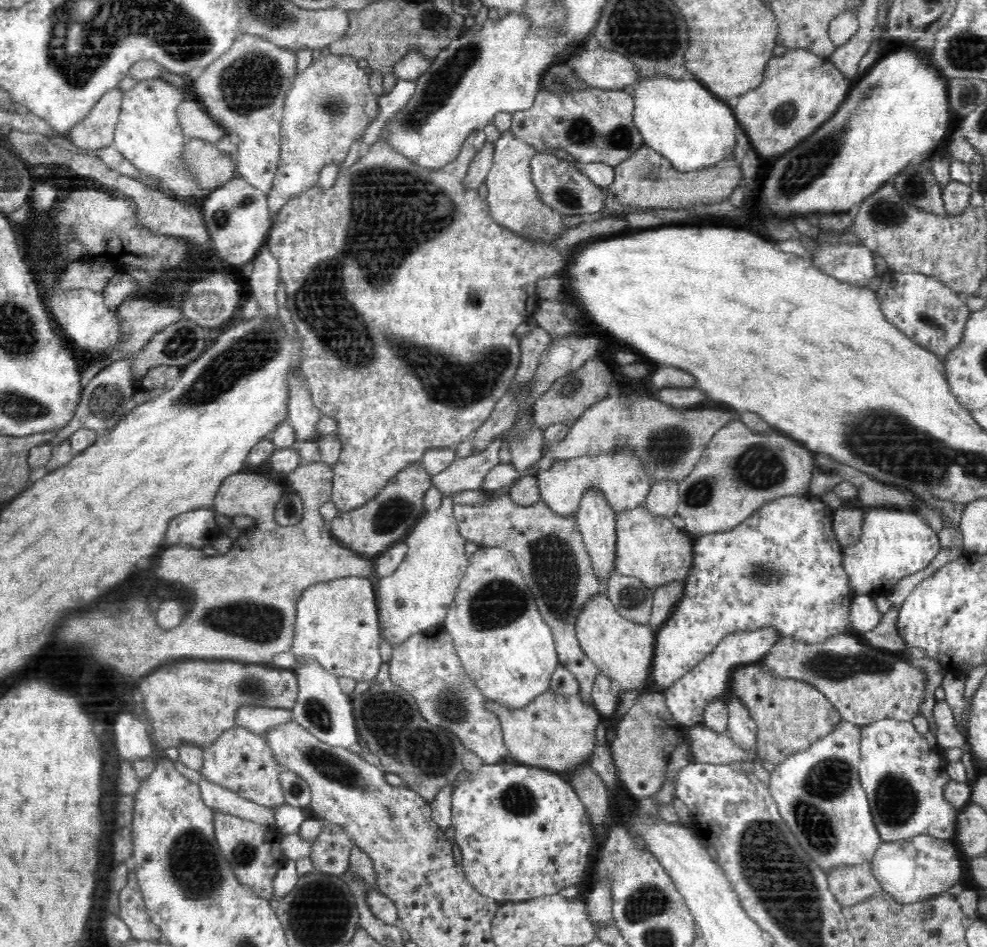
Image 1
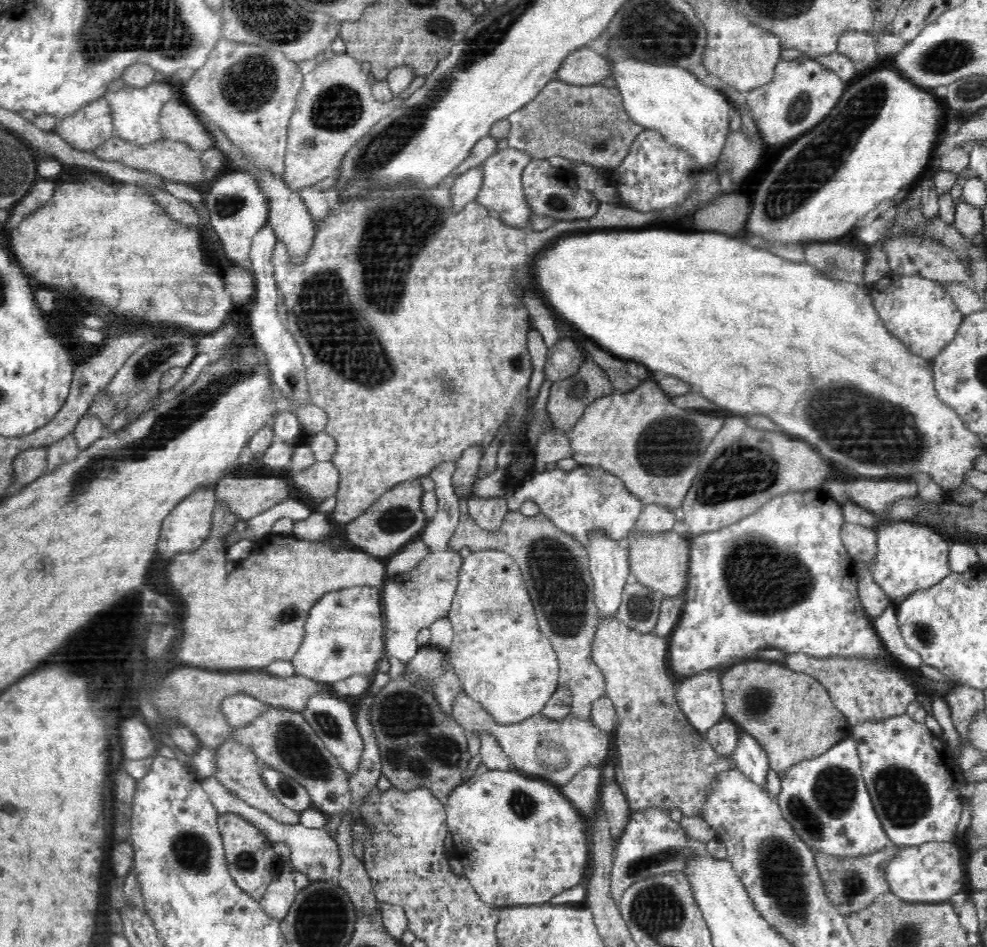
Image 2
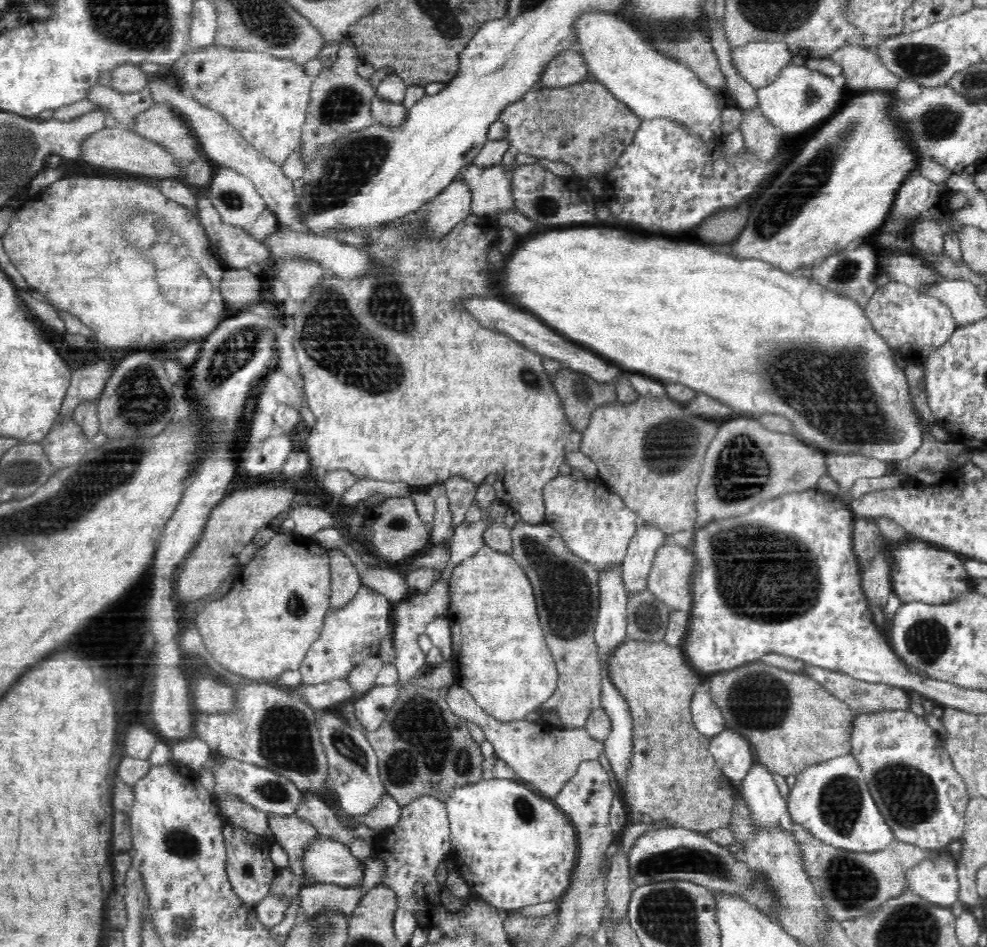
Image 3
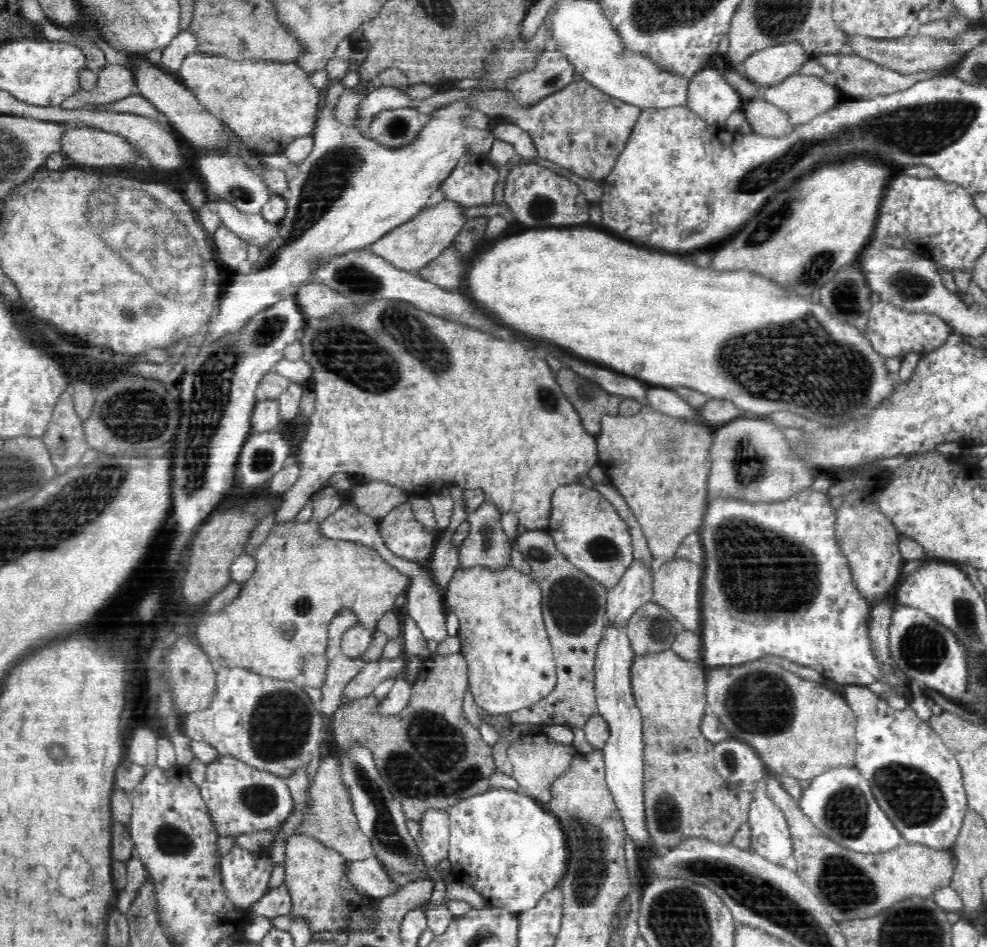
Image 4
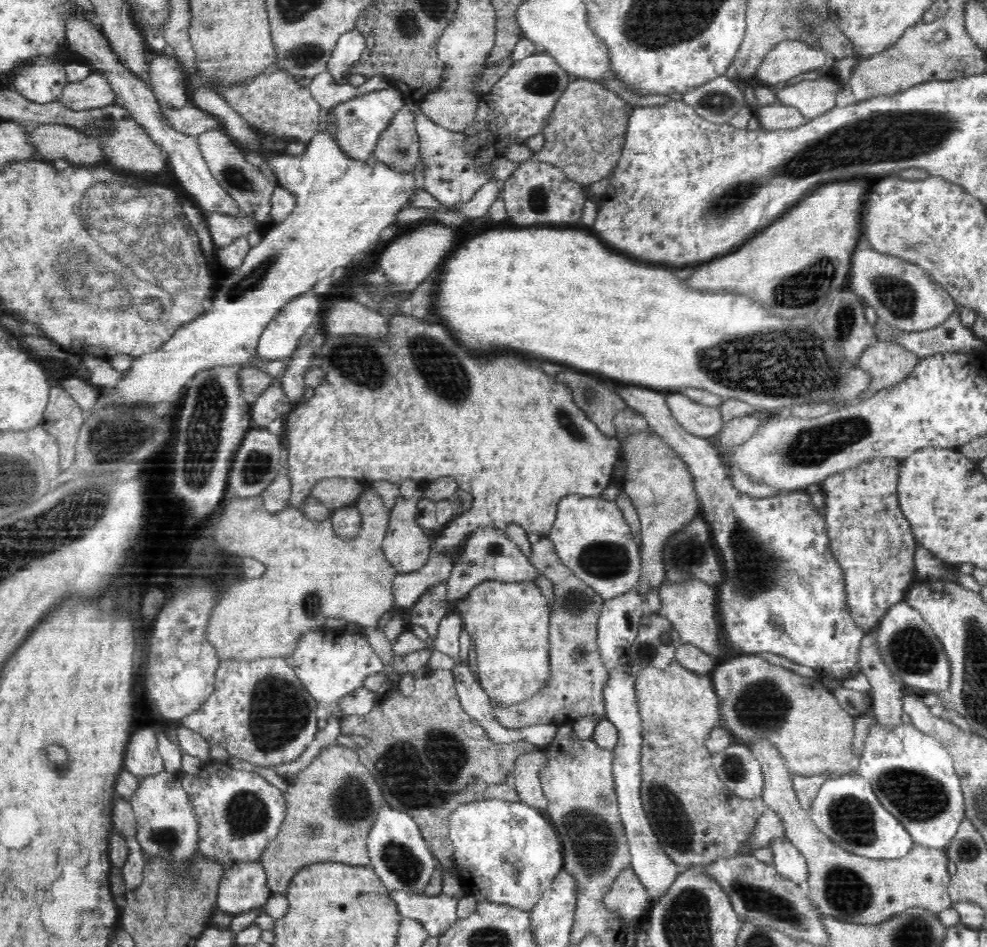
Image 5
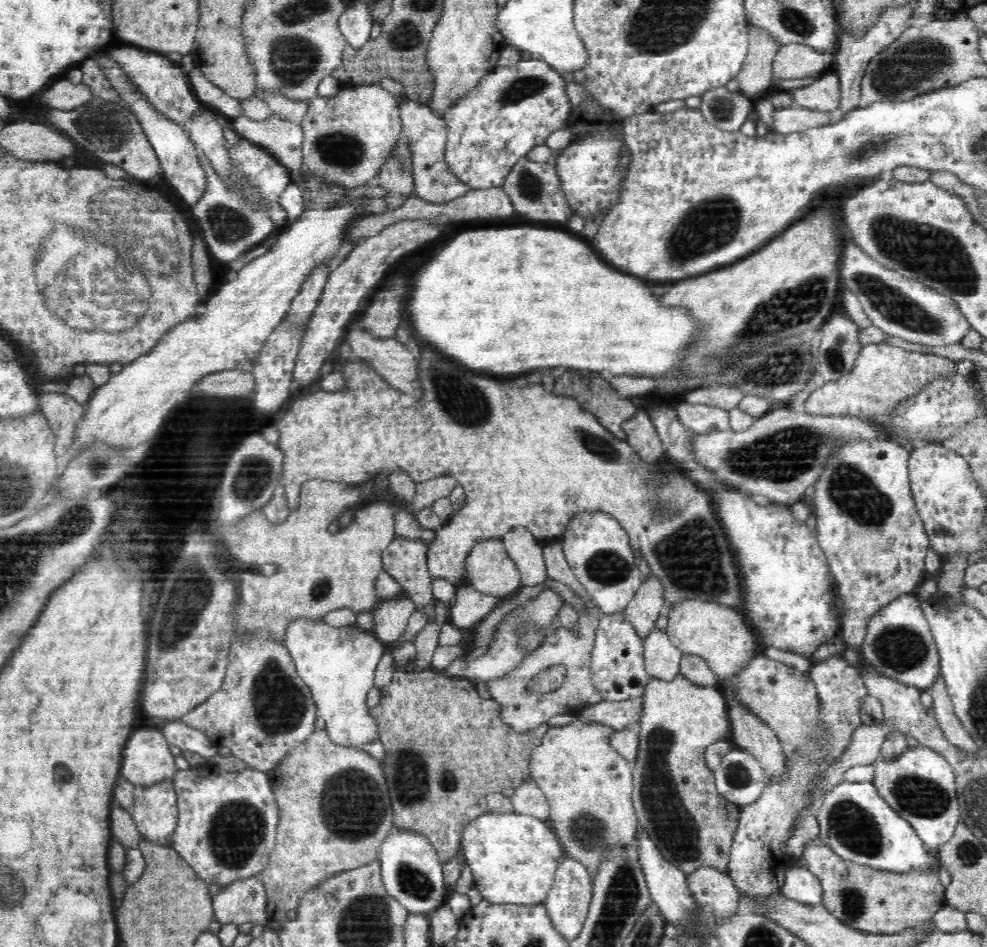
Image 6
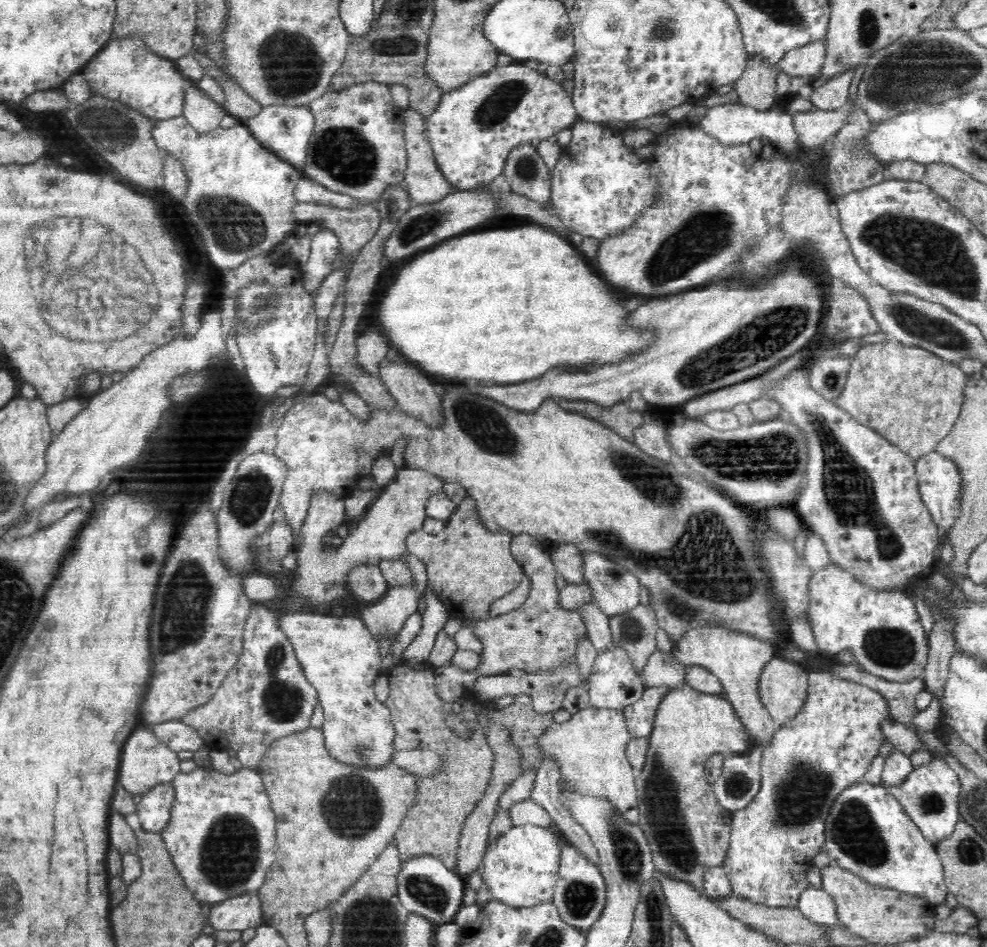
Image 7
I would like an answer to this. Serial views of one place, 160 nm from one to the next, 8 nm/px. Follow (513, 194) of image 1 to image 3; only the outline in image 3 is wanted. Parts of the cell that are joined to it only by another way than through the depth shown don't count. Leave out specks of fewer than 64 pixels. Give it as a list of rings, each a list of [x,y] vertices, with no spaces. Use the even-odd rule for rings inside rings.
[[[471,163],[464,166],[459,173],[461,182],[468,186],[472,191],[471,212],[476,216],[487,216],[493,218],[500,212],[513,212],[515,210],[512,200],[512,172],[518,168],[518,164],[514,163],[512,169],[504,169],[502,163],[495,164],[492,167],[480,167]]]

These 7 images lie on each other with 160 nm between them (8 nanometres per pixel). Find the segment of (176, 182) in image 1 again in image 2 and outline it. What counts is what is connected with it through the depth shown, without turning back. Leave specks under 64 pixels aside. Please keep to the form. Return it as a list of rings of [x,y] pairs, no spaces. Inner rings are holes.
[[[152,82],[144,87],[124,87],[116,91],[107,91],[105,100],[109,104],[109,110],[112,111],[112,124],[115,136],[123,137],[124,140],[134,141],[136,146],[146,146],[150,141],[164,139],[160,132],[160,126],[157,126],[160,118],[160,110],[165,102],[172,100],[174,90],[168,84]]]

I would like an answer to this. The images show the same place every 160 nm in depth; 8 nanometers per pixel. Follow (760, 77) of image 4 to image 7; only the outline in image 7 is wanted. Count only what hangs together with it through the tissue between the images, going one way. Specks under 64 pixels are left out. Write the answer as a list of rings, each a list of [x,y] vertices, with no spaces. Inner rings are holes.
[[[817,41],[789,51],[777,65],[781,72],[792,77],[820,74],[827,56],[827,42]]]

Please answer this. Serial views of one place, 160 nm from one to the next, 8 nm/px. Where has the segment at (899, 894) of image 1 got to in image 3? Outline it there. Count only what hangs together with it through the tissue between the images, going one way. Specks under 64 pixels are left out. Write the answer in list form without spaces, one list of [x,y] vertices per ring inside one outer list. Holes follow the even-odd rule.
[[[944,850],[940,860],[924,860],[908,872],[912,892],[928,902],[949,906],[959,899],[959,880],[956,876],[956,859]]]

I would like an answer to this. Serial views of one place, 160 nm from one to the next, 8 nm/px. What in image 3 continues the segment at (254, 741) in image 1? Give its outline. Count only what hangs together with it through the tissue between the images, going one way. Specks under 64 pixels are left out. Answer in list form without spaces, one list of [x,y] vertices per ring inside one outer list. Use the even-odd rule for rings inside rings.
[[[296,814],[268,815],[268,826],[273,832],[274,842],[280,844],[290,854],[290,869],[292,874],[302,874],[304,869],[304,879],[306,879],[306,867],[304,867],[304,854],[308,850],[308,846],[312,846],[320,833],[318,830],[306,820],[300,819]]]

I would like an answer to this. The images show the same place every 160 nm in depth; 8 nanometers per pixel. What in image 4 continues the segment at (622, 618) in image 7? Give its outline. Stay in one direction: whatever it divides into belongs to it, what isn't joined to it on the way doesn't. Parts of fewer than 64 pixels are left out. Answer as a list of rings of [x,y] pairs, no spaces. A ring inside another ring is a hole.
[[[642,405],[641,411],[636,415],[622,416],[618,414],[615,417],[604,416],[602,420],[602,430],[596,434],[596,439],[598,439],[598,455],[600,456],[600,466],[602,466],[605,470],[605,473],[611,480],[611,484],[618,490],[620,495],[625,498],[626,503],[628,503],[632,513],[634,513],[638,523],[640,523],[644,537],[646,537],[648,541],[647,543],[650,551],[652,552],[652,557],[656,565],[666,564],[667,562],[670,562],[670,560],[675,559],[675,552],[677,551],[678,546],[680,546],[680,543],[684,541],[684,538],[686,538],[688,534],[698,532],[702,527],[705,513],[707,512],[707,507],[709,506],[707,498],[709,466],[705,460],[709,456],[709,450],[713,443],[713,436],[714,434],[712,434],[712,431],[710,430],[710,426],[704,425],[701,422],[694,423],[694,421],[690,421],[690,419],[680,419],[678,417],[666,415],[660,411],[654,410],[650,405]]]

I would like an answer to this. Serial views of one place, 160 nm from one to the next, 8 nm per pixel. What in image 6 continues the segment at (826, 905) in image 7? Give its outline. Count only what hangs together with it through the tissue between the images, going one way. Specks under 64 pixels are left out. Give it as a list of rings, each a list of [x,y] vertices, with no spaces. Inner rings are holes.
[[[798,862],[795,867],[787,868],[788,876],[782,896],[804,904],[819,905],[822,903],[822,885],[812,871]]]

